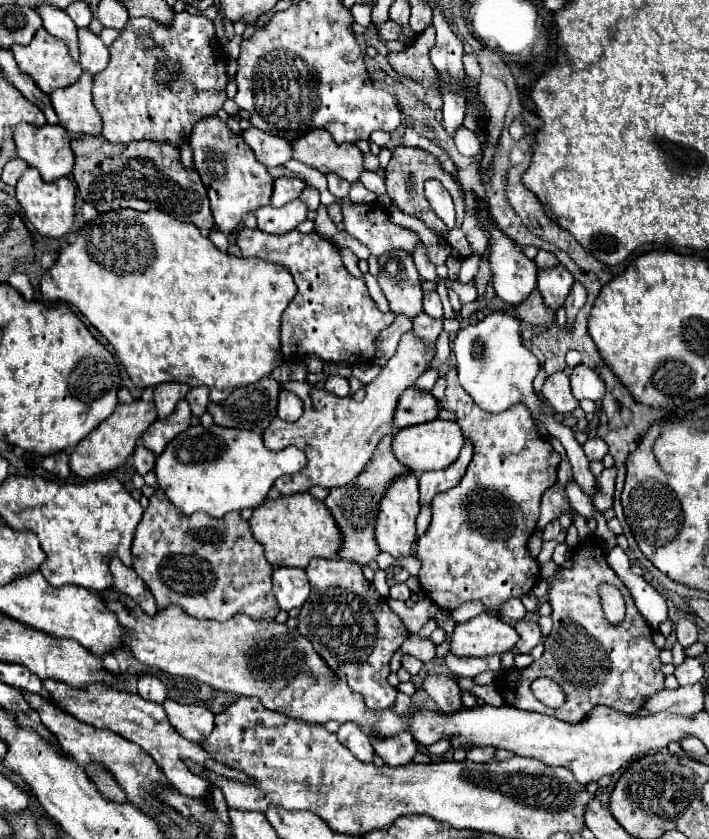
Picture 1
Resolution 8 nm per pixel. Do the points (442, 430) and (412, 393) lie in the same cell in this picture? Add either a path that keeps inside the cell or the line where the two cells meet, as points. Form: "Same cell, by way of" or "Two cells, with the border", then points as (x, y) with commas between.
Two cells, with the border (397, 430), (401, 428), (416, 426), (417, 424), (432, 422), (433, 420), (436, 420), (438, 417)

